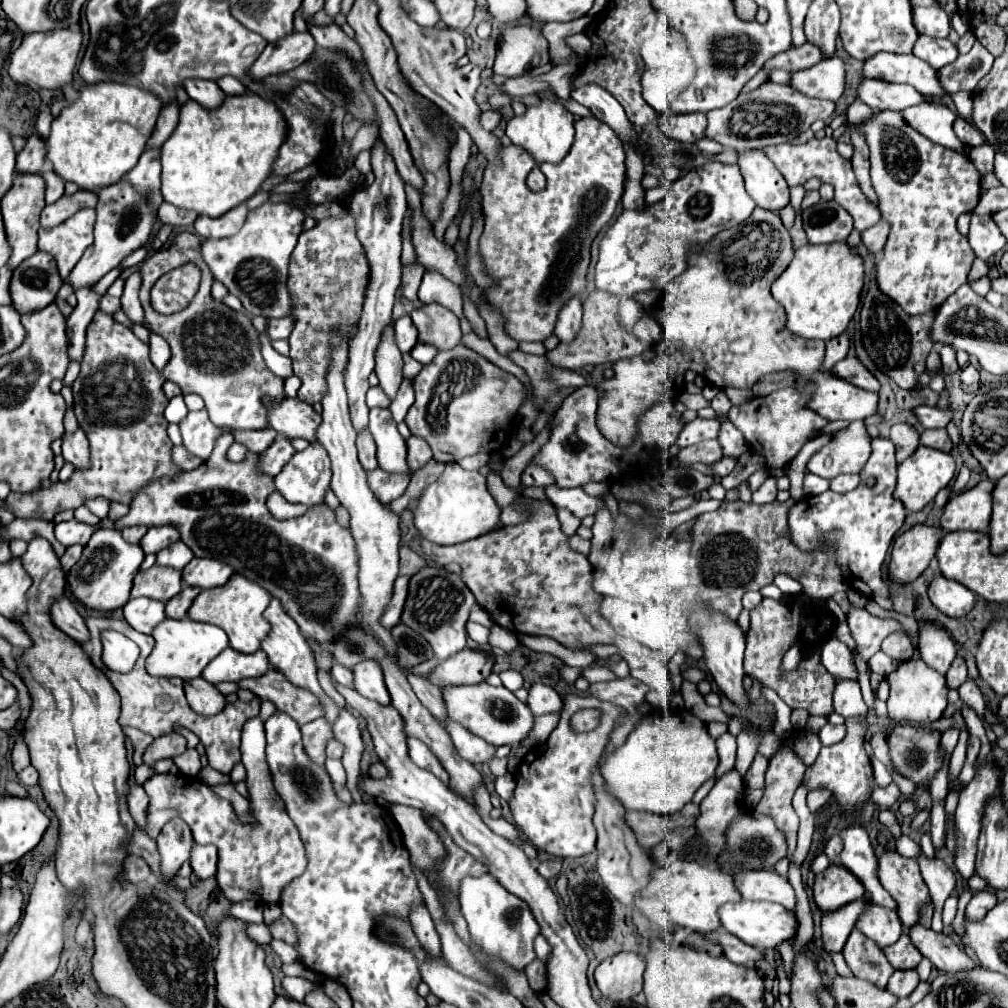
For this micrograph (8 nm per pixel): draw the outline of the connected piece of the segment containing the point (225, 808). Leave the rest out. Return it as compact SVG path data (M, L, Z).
M254 717L252 721L244 723L244 729L242 729L240 752L242 755L241 762L246 768L246 781L249 790L249 802L252 807L252 814L258 819L258 825L256 827L248 827L248 825L242 825L230 805L230 801L218 797L210 785L198 781L198 779L186 779L182 775L172 775L172 773L164 773L164 775L154 775L150 777L146 783L144 783L144 789L150 797L150 803L148 803L148 811L146 811L146 833L148 837L156 839L162 831L162 827L170 821L170 819L176 819L180 817L182 821L188 823L190 831L192 831L192 837L194 837L194 843L196 845L216 845L218 849L218 864L216 880L218 886L224 895L238 903L238 901L244 901L244 899L254 899L254 901L260 901L260 903L278 903L280 901L280 893L282 889L296 877L300 877L306 869L306 857L304 857L304 845L302 845L302 839L298 835L298 829L296 825L292 823L292 819L288 817L286 809L284 809L284 801L276 795L276 789L272 785L272 777L270 777L270 771L268 771L268 765L266 765L266 755L264 755L264 747L266 747L266 739L264 739L264 723L260 717Z

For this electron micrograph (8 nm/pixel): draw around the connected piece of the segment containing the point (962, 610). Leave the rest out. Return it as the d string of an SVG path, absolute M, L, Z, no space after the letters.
M936 575L928 587L930 601L950 617L964 617L974 605L974 593L962 583Z

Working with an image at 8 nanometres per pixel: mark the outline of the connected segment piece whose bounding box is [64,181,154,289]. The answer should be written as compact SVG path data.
M114 183L98 193L98 205L96 205L96 227L94 227L94 243L84 251L84 257L76 263L72 273L64 279L72 289L84 289L96 285L110 269L118 267L120 261L142 247L148 241L148 235L152 231L152 207L126 183Z

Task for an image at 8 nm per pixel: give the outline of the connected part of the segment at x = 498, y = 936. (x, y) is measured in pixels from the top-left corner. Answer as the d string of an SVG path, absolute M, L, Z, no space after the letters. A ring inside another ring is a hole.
M492 875L482 877L466 877L460 883L460 905L462 915L468 923L470 931L470 951L480 961L480 967L486 973L492 973L494 985L500 991L508 991L508 985L504 977L494 973L490 969L490 963L500 959L504 965L516 971L524 971L526 965L530 965L536 959L534 953L534 939L540 935L540 925L532 917L532 911L528 905L524 905L522 899L508 893Z

